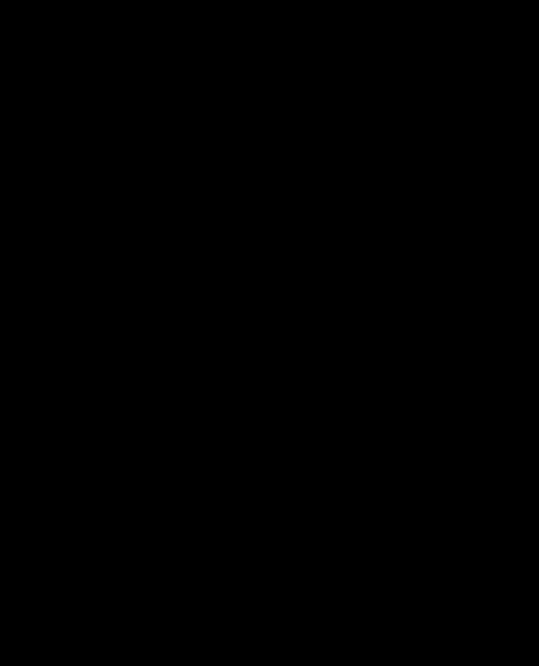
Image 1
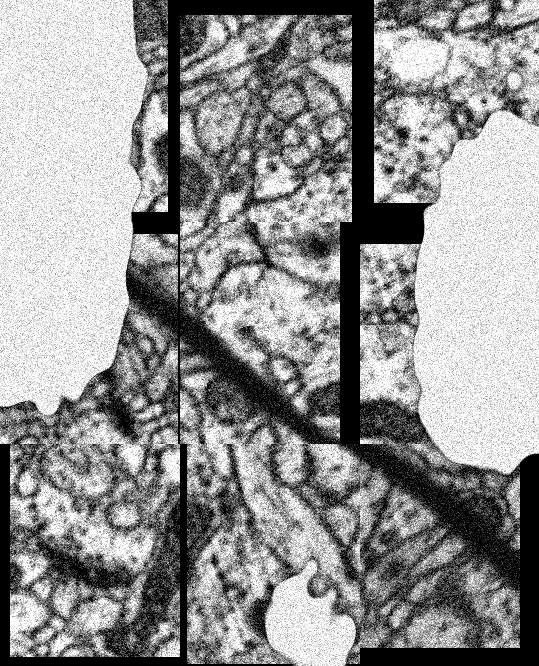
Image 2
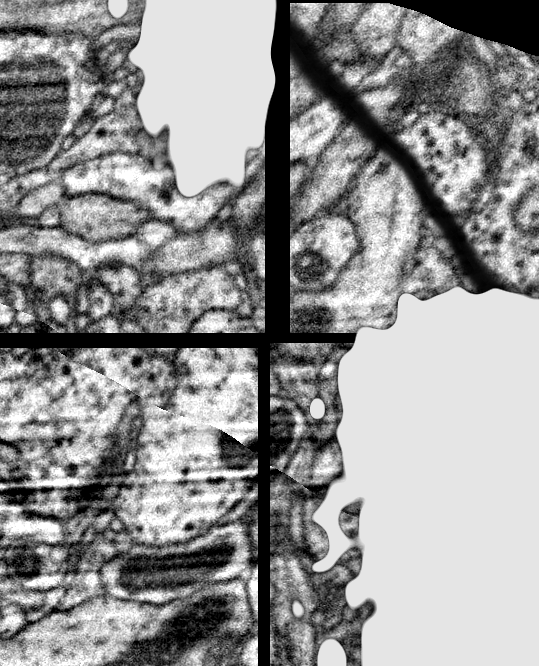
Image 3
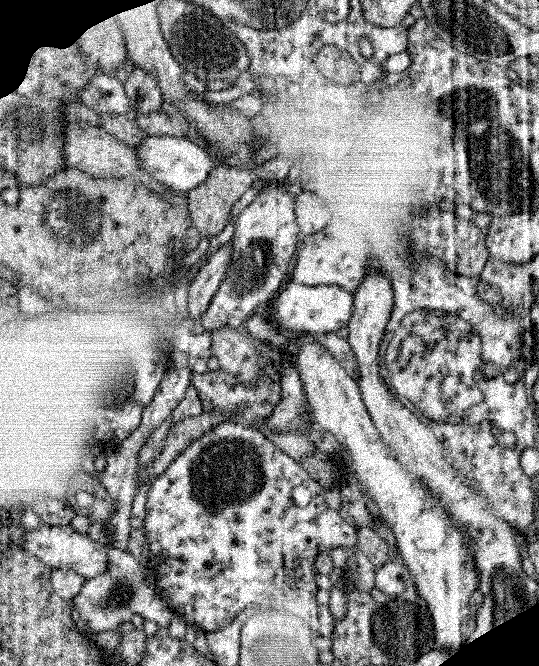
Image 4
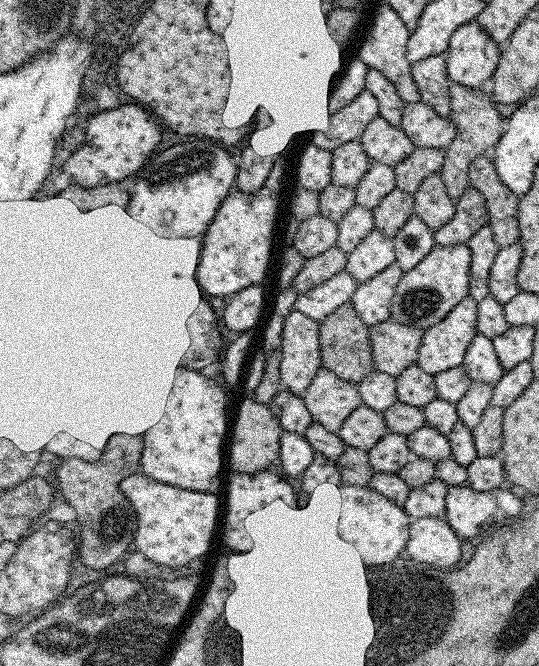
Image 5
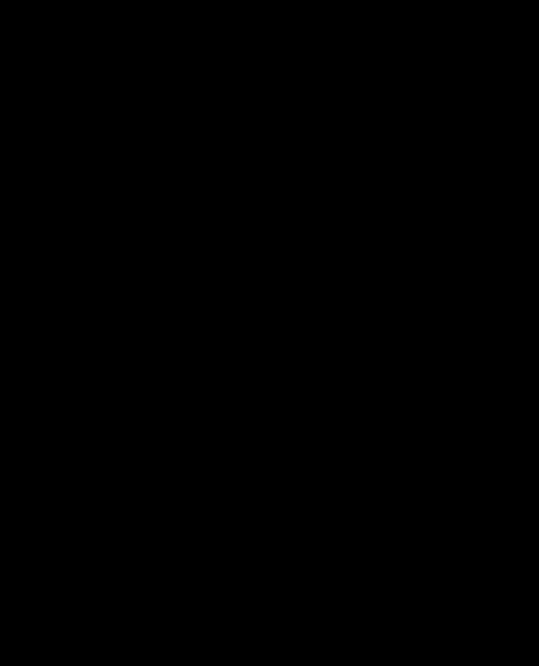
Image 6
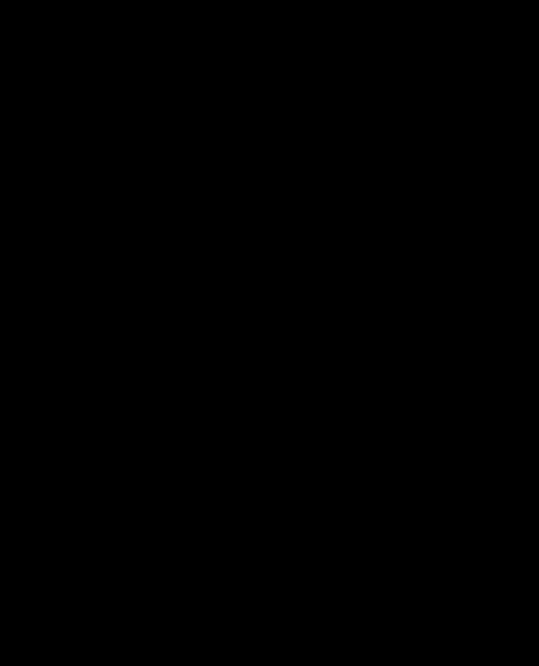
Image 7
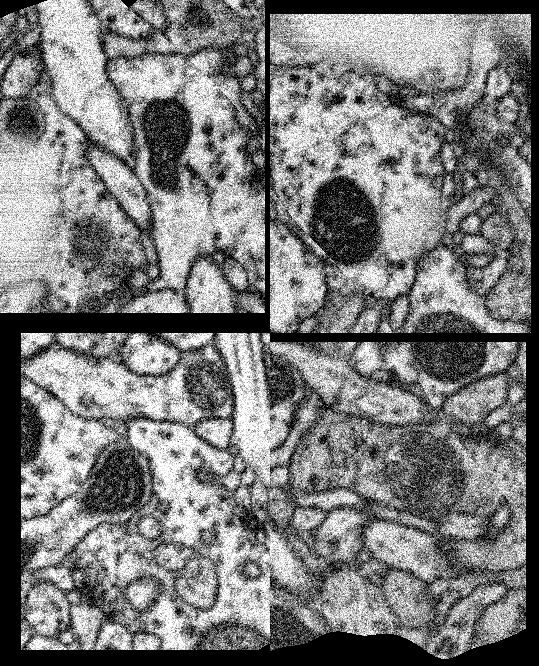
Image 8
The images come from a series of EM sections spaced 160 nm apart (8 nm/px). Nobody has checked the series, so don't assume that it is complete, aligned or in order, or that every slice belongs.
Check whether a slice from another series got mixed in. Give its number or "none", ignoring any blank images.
5

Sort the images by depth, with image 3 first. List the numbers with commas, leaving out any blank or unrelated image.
3, 2, 8, 4

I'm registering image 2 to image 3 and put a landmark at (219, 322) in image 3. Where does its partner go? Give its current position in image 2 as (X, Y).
(234, 286)

